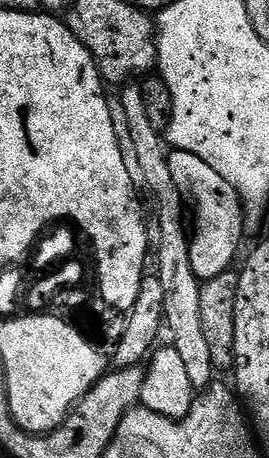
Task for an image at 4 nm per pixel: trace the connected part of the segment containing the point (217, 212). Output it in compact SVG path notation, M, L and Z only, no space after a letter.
M169 151L171 177L175 177L175 185L179 189L182 200L191 212L191 269L195 269L197 278L204 281L211 277L219 277L219 273L230 270L237 259L237 250L241 247L241 239L246 238L245 214L241 208L241 199L203 157L195 157L195 153Z

